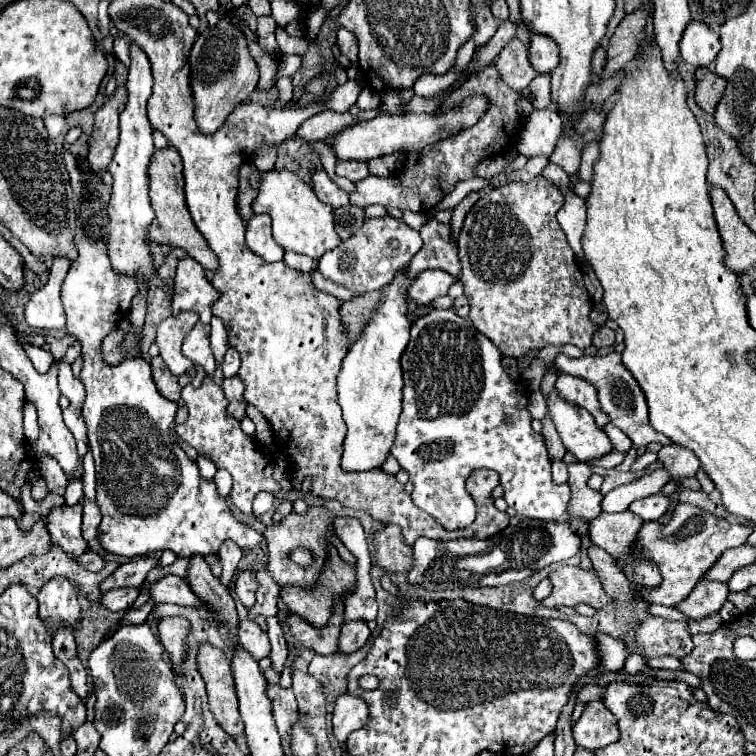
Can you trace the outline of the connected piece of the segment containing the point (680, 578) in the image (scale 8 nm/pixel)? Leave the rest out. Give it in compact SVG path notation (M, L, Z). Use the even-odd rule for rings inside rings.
M678 503L674 509L672 519L668 525L660 529L658 523L644 523L640 529L640 545L644 547L644 555L654 559L660 567L662 573L662 585L652 591L644 591L644 601L646 603L660 603L666 607L674 607L684 599L696 583L702 581L706 571L716 563L716 559L730 547L740 547L748 541L752 533L750 525L736 525L728 523L726 519L720 519L712 513L702 511L700 507L688 505L688 503Z

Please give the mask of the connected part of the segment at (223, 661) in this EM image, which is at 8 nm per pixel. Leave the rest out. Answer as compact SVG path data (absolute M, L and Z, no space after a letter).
M204 643L198 647L196 667L206 683L210 709L220 727L232 737L242 735L244 723L240 723L240 713L236 707L236 689L230 659L218 647Z

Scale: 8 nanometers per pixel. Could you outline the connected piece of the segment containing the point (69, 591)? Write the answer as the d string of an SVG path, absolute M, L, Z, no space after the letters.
M64 577L50 579L38 593L40 617L44 617L50 633L58 627L80 629L80 603L74 585Z

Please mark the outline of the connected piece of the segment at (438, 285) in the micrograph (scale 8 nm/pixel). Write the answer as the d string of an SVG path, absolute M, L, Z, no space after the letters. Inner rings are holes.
M430 269L420 273L414 283L408 289L408 297L414 299L418 305L430 305L436 297L446 295L448 287L454 283L456 279L440 269Z

